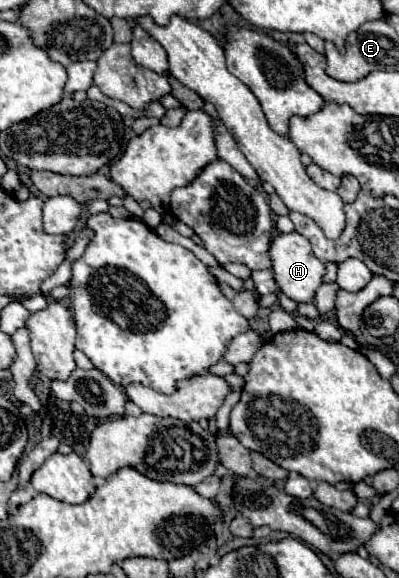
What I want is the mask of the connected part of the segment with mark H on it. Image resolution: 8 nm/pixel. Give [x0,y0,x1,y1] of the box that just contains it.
[268,232,324,302]

